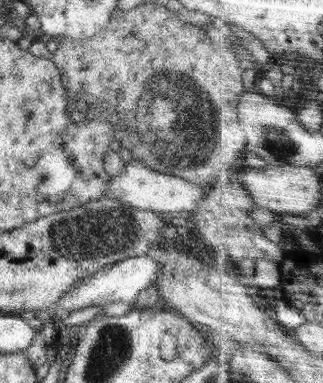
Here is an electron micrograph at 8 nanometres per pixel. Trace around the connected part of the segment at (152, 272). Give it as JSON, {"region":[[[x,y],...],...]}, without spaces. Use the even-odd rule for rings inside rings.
{"region":[[[141,255],[119,261],[113,265],[107,265],[103,269],[99,269],[97,273],[85,281],[79,281],[71,291],[67,291],[59,303],[55,303],[54,309],[59,317],[70,313],[71,309],[81,309],[84,307],[95,306],[103,307],[113,302],[125,302],[127,304],[134,303],[142,289],[146,289],[148,285],[155,285],[157,277],[161,275],[161,264],[155,258]]]}

